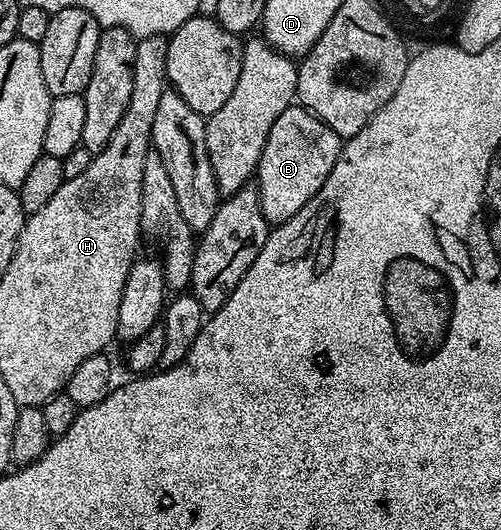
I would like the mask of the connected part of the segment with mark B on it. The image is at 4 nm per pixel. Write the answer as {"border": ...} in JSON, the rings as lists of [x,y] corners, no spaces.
{"border":[[[292,106],[272,122],[268,138],[264,142],[264,154],[260,154],[256,187],[260,194],[260,210],[267,224],[277,226],[288,222],[322,189],[336,158],[342,152],[344,140],[332,131],[320,118],[301,106]]]}

